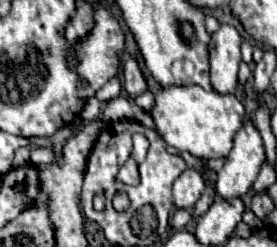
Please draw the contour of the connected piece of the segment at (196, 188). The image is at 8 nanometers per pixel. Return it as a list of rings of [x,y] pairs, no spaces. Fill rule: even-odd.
[[[185,169],[173,183],[173,203],[179,209],[193,209],[195,201],[205,191],[205,177],[197,169]]]

